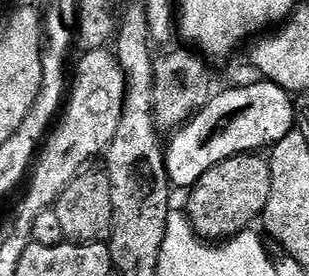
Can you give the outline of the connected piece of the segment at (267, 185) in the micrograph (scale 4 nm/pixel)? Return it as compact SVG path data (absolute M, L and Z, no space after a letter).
M262 153L233 155L205 172L190 188L191 199L185 205L185 213L200 238L218 244L235 238L242 230L252 229L254 222L258 223L266 214L272 192L271 164Z

